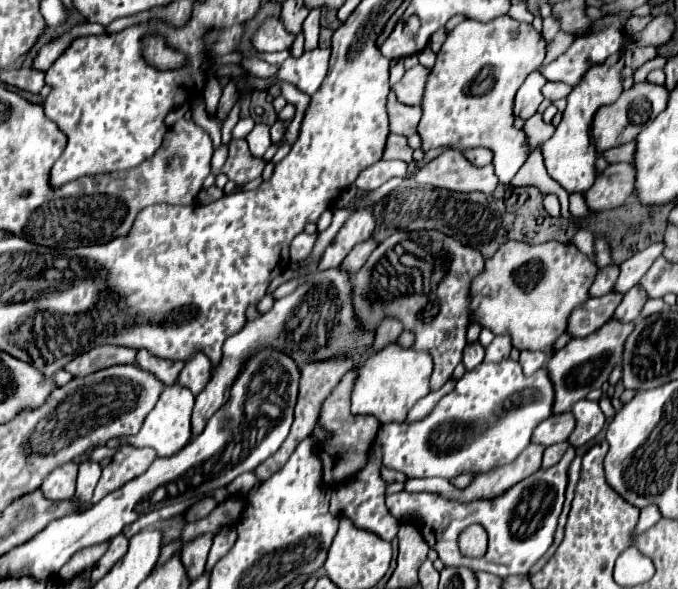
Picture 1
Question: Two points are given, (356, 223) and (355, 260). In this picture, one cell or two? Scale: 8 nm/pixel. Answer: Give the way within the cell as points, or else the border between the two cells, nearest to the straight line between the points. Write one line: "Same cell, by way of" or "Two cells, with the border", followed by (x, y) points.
Two cells, with the border (341, 266), (343, 260), (356, 245), (359, 245), (362, 241), (367, 241), (373, 236)

